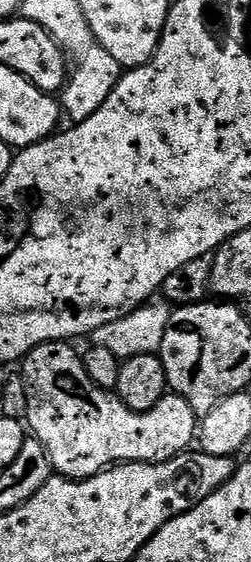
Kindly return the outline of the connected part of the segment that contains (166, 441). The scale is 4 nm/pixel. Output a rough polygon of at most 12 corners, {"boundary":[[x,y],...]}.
{"boundary":[[69,342],[24,357],[28,431],[56,475],[158,464],[199,413],[146,412],[91,382]]}

